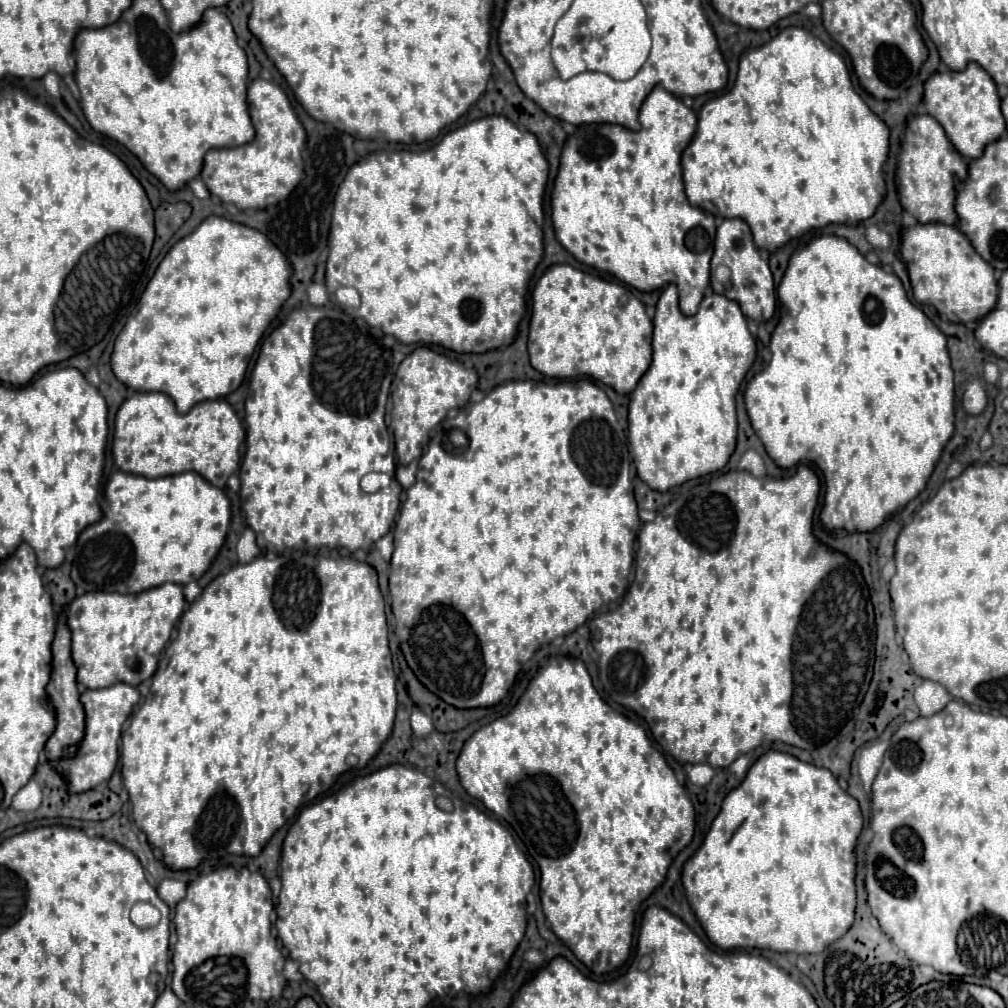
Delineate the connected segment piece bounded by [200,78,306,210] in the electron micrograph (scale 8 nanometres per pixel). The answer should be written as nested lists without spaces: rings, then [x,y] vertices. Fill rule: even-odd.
[[[256,78],[248,88],[248,108],[256,128],[254,142],[238,148],[210,150],[204,158],[200,178],[208,186],[210,194],[222,202],[230,202],[240,210],[264,210],[286,200],[300,184],[304,176],[302,150],[306,146],[306,130],[282,88],[262,78]]]

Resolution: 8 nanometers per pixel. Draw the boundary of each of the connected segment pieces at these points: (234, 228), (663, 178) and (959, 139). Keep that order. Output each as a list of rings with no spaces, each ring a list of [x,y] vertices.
[[[210,216],[206,218],[192,234],[184,236],[178,244],[174,244],[170,248],[170,252],[164,256],[164,260],[160,262],[160,266],[156,268],[152,280],[148,282],[138,306],[132,310],[132,314],[128,316],[128,322],[124,326],[124,330],[118,334],[116,338],[116,344],[114,344],[114,354],[112,354],[112,370],[116,374],[116,378],[126,384],[128,388],[136,390],[136,392],[166,392],[178,412],[186,414],[190,412],[190,408],[198,402],[204,402],[204,400],[218,400],[218,398],[224,398],[226,394],[230,394],[232,390],[236,390],[244,376],[246,376],[246,370],[248,370],[248,362],[250,358],[254,356],[256,352],[256,346],[264,334],[264,330],[268,328],[270,320],[278,314],[282,302],[292,294],[292,286],[290,286],[290,274],[292,274],[292,266],[290,262],[286,260],[286,256],[260,232],[260,230],[254,230],[250,226],[244,226],[244,224],[238,224],[238,222],[230,222],[226,218],[220,218],[220,216]]]
[[[656,86],[640,108],[640,124],[642,128],[636,132],[616,124],[590,124],[576,128],[576,132],[568,136],[552,190],[554,232],[558,242],[578,262],[610,272],[640,292],[654,292],[676,284],[682,312],[694,316],[710,286],[710,260],[716,238],[714,216],[686,200],[680,166],[682,152],[696,134],[698,118],[680,98]]]
[[[968,64],[964,72],[932,74],[924,84],[924,108],[936,118],[954,148],[968,160],[984,154],[986,146],[996,142],[1006,132],[1006,122],[1000,110],[1000,96],[994,80],[978,64]]]

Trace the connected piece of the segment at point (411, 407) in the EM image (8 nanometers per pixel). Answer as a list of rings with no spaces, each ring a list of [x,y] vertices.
[[[424,346],[408,354],[396,372],[396,388],[392,392],[394,408],[390,414],[390,428],[394,430],[396,438],[398,464],[408,466],[410,462],[418,460],[428,446],[430,430],[446,418],[448,410],[466,406],[476,386],[478,374],[474,370],[466,370],[460,362],[452,362]]]

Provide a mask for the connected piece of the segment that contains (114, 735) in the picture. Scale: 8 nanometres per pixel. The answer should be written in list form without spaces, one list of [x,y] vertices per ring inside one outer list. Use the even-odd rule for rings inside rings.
[[[114,684],[110,688],[86,690],[80,696],[80,702],[84,704],[84,710],[86,710],[86,736],[80,742],[78,754],[58,764],[62,774],[66,774],[66,780],[72,792],[86,792],[110,780],[118,762],[118,740],[122,734],[122,726],[132,714],[134,706],[140,702],[140,692],[138,688],[130,684]]]

